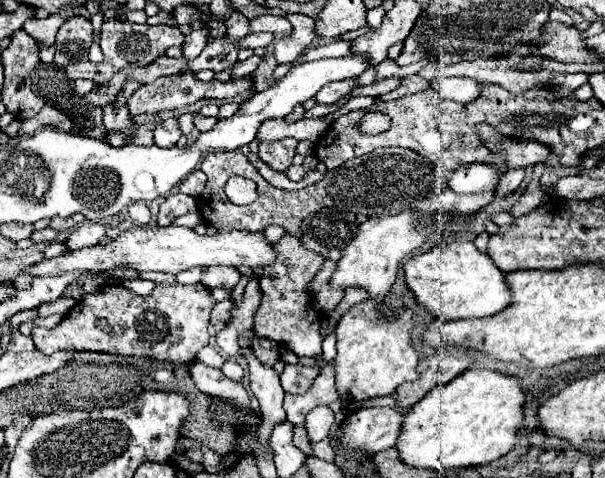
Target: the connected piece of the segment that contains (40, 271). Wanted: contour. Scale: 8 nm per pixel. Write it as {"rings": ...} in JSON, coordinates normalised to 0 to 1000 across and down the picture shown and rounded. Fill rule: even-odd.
{"rings":[[[220,473],[217,481],[203,485],[197,498],[183,502],[180,510],[157,510],[150,519],[134,519],[124,527],[107,527],[94,540],[71,540],[68,548],[45,556],[31,569],[31,577],[51,577],[51,582],[78,582],[78,577],[104,577],[117,569],[180,569],[190,561],[217,561],[226,569],[236,565],[256,565],[256,569],[283,569],[296,573],[302,565],[322,561],[322,556],[438,556],[451,548],[451,519],[445,506],[438,506],[431,485],[359,485],[355,494],[329,494],[316,477],[302,473]]]}

